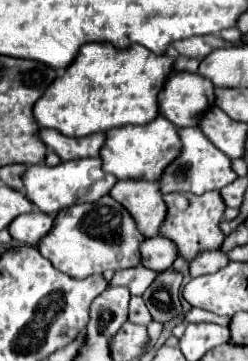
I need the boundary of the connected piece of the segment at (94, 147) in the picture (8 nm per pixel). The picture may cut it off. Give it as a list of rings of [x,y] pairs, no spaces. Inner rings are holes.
[[[50,128],[40,130],[40,140],[50,150],[54,150],[60,156],[60,160],[64,160],[64,162],[98,156],[98,152],[104,144],[104,138],[106,138],[106,134],[88,134],[82,138],[70,138],[58,130],[50,130]]]

